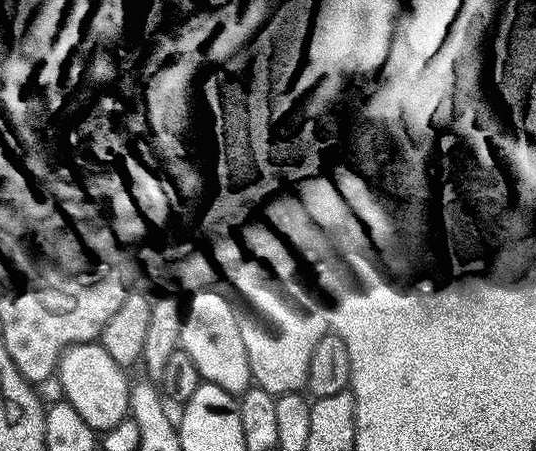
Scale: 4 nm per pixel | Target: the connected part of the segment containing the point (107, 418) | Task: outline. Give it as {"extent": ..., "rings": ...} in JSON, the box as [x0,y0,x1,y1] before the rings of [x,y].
{"extent":[57,342,131,433],"rings":[[[102,342],[78,343],[63,353],[57,364],[57,376],[63,390],[63,399],[97,433],[113,429],[113,425],[128,418],[131,410],[131,383],[128,372],[104,349]]]}

